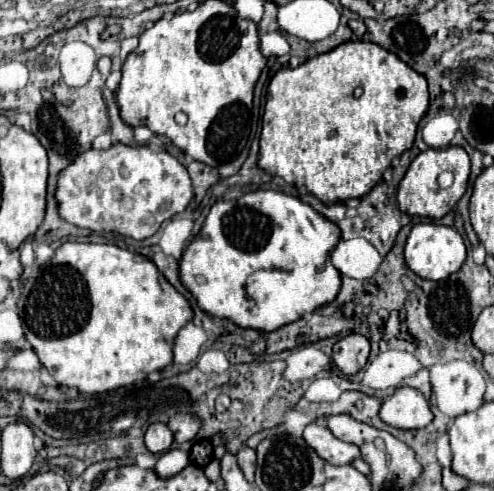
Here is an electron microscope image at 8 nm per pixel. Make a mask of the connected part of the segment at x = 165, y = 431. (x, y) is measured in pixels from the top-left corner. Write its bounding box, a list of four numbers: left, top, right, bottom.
[145,423,173,453]

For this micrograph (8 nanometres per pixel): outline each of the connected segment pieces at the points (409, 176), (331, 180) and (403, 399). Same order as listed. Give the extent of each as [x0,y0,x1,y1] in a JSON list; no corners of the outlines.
[[397,145,469,219],[257,41,429,205],[379,387,433,429]]

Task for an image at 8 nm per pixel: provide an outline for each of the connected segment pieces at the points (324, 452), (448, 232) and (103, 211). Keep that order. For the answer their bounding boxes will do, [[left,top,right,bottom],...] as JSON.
[[303,423,361,465],[405,223,467,281],[55,143,193,241]]

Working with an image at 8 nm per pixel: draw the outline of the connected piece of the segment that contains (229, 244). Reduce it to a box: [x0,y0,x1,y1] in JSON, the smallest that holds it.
[179,189,341,331]

